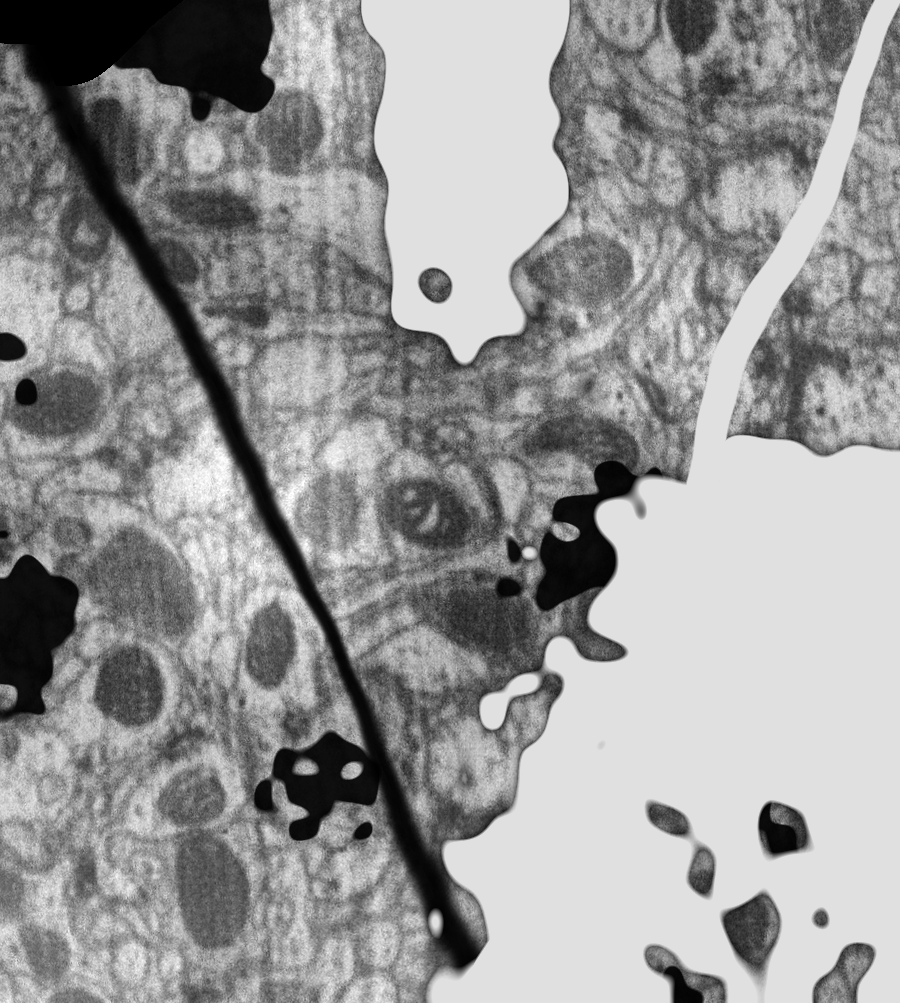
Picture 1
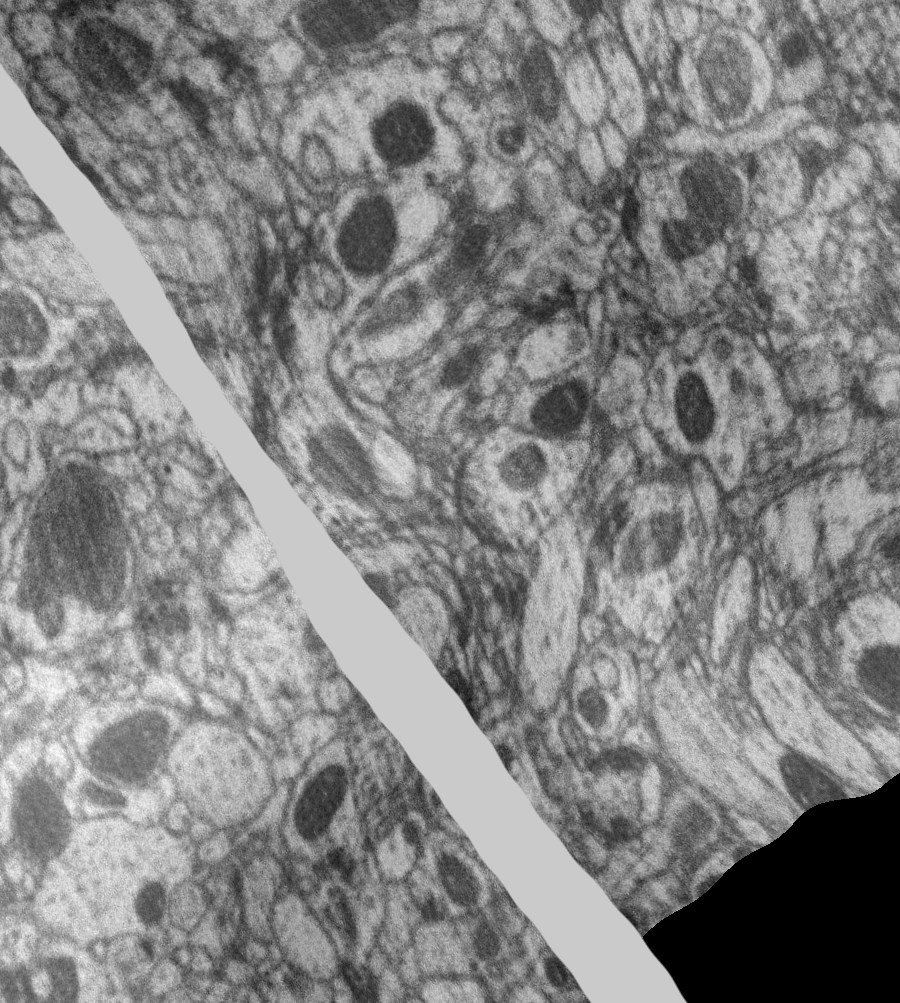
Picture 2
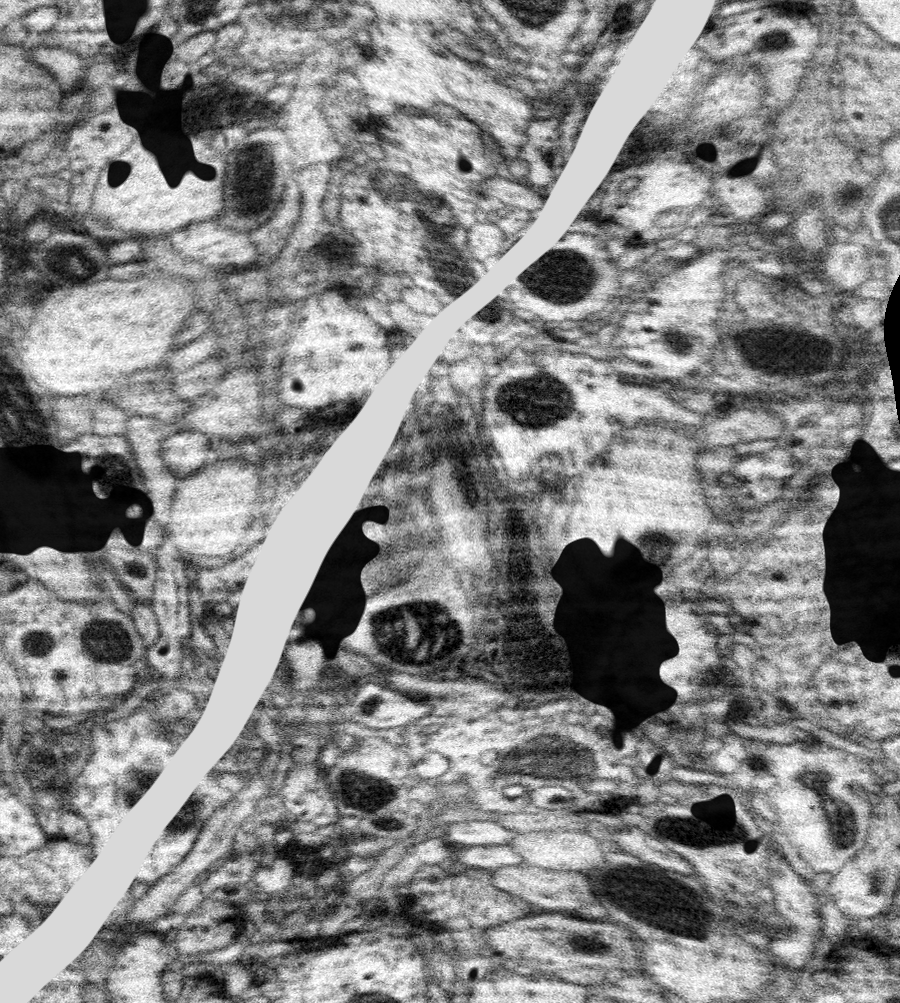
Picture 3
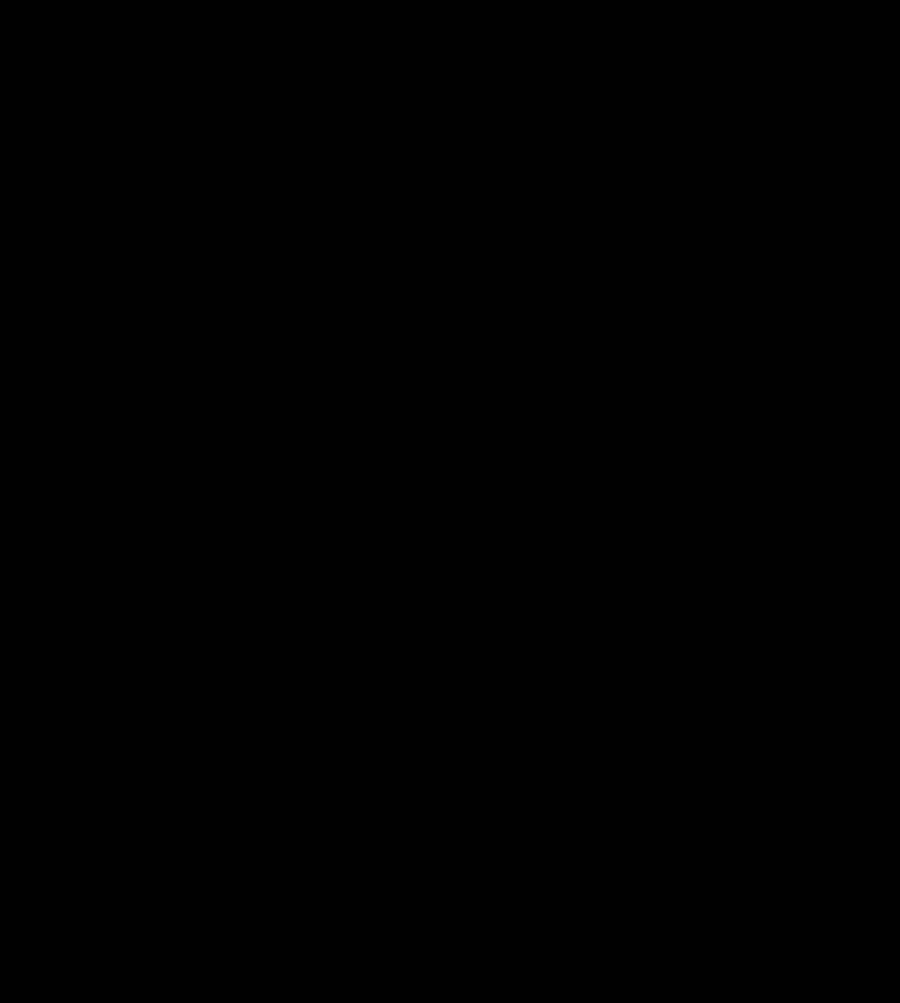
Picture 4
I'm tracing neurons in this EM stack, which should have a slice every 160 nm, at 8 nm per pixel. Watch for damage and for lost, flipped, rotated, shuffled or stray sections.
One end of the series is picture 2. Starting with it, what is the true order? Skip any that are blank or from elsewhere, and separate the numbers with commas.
2, 1, 3

